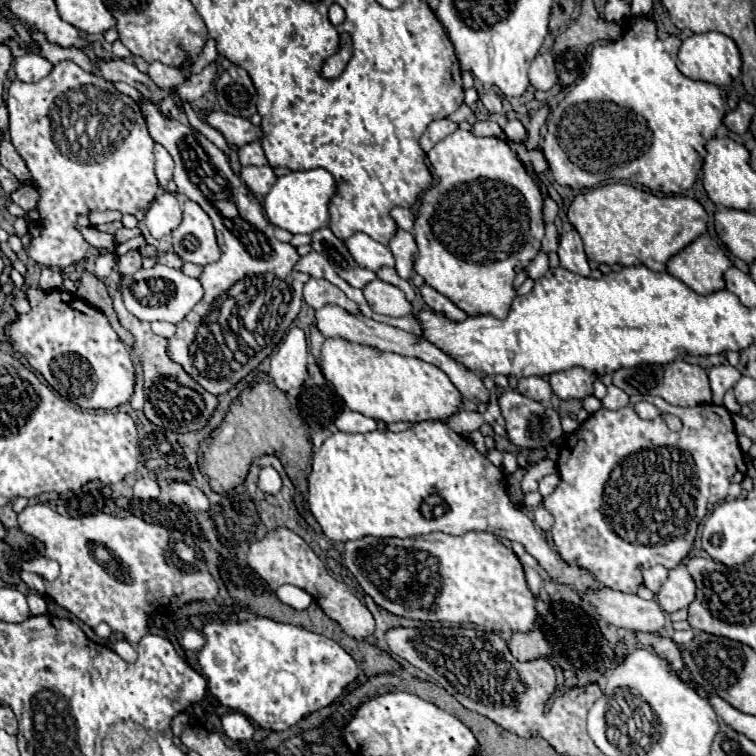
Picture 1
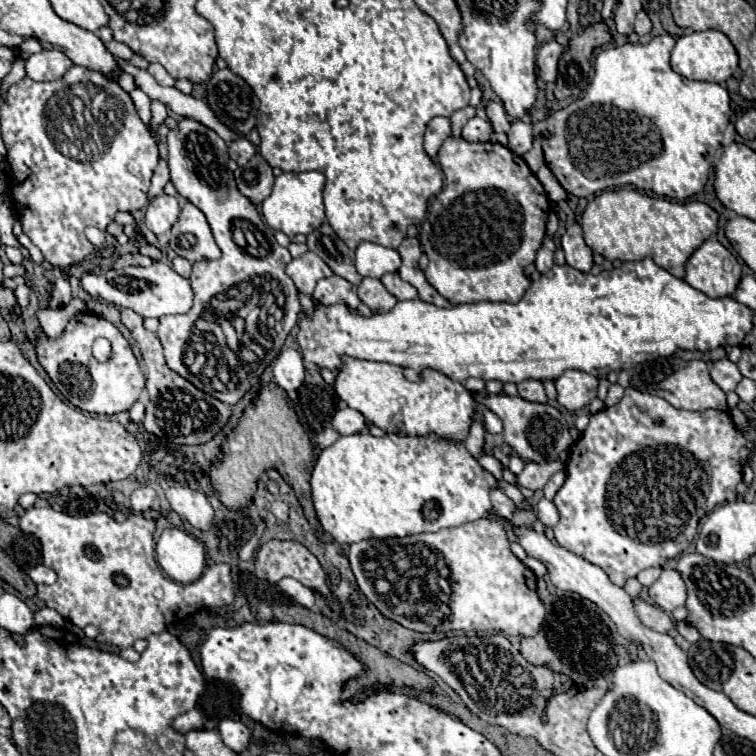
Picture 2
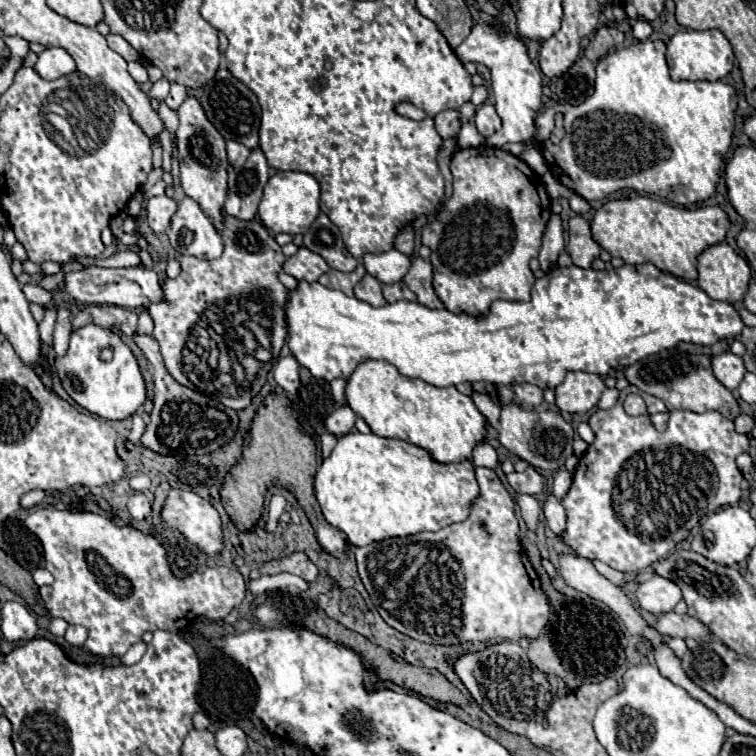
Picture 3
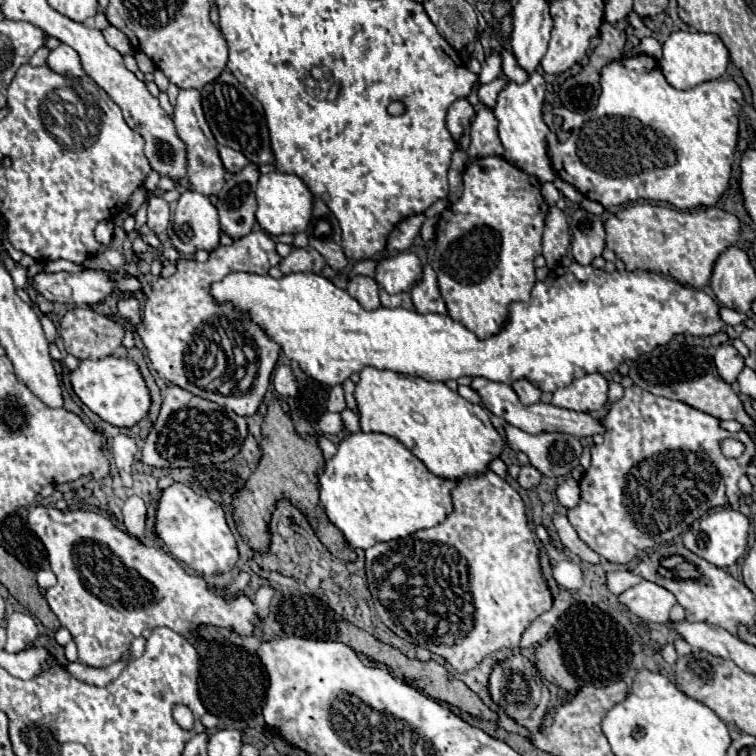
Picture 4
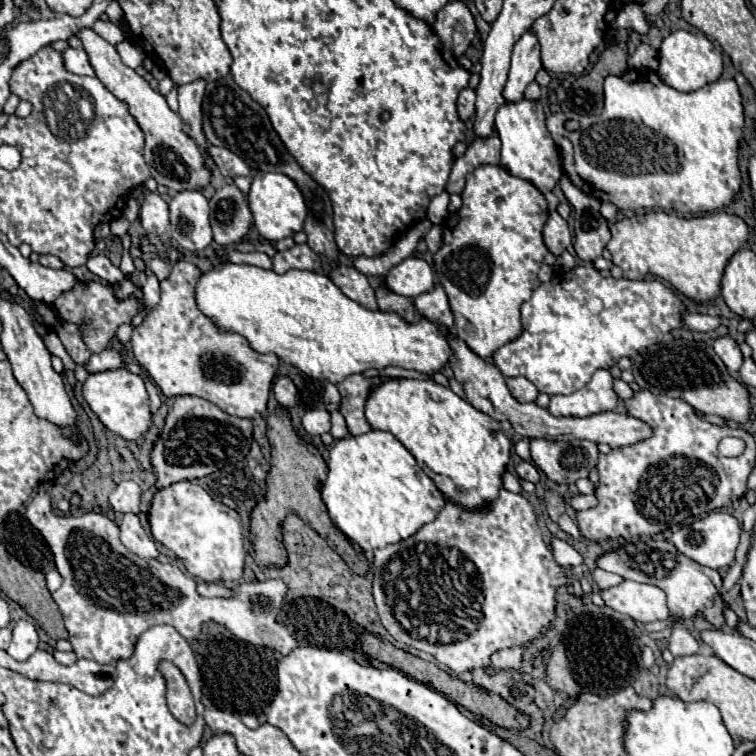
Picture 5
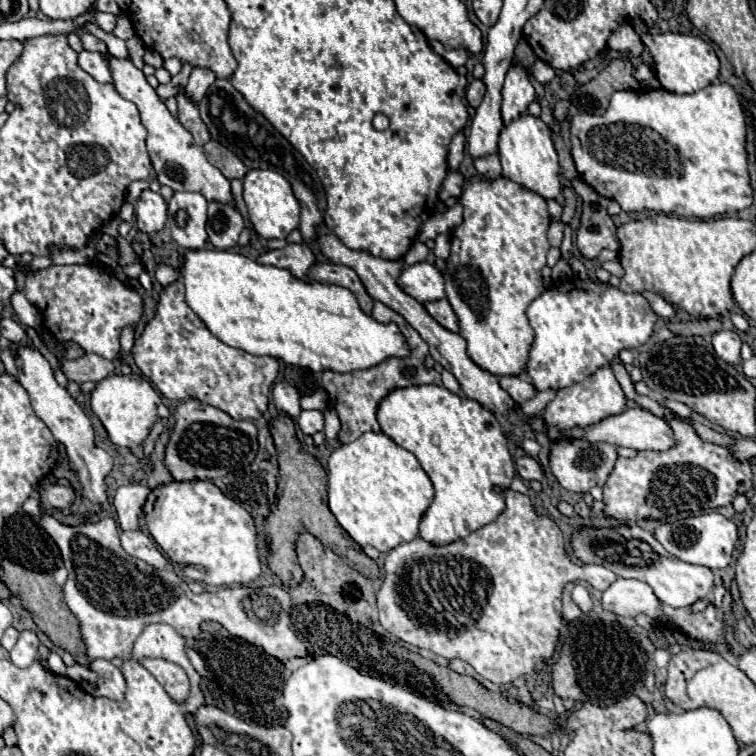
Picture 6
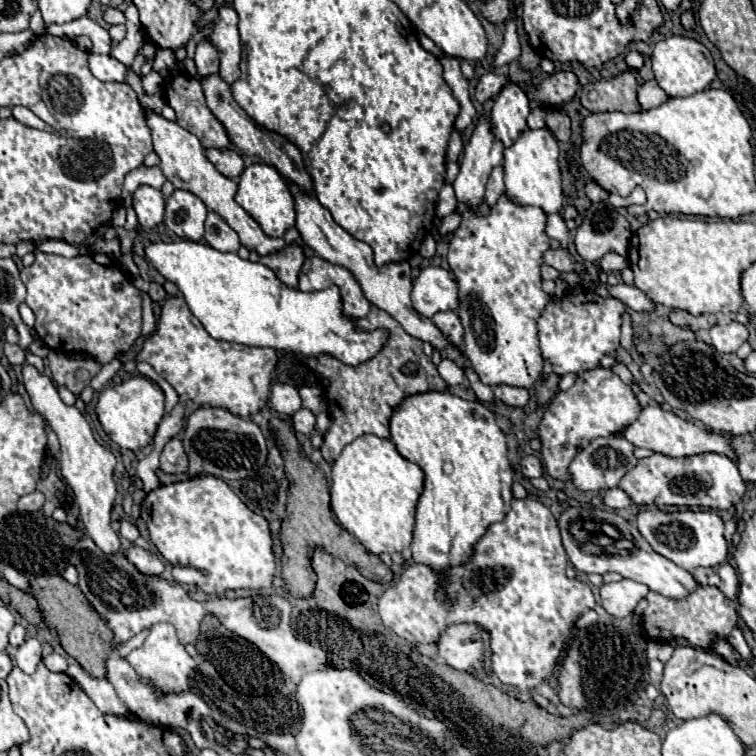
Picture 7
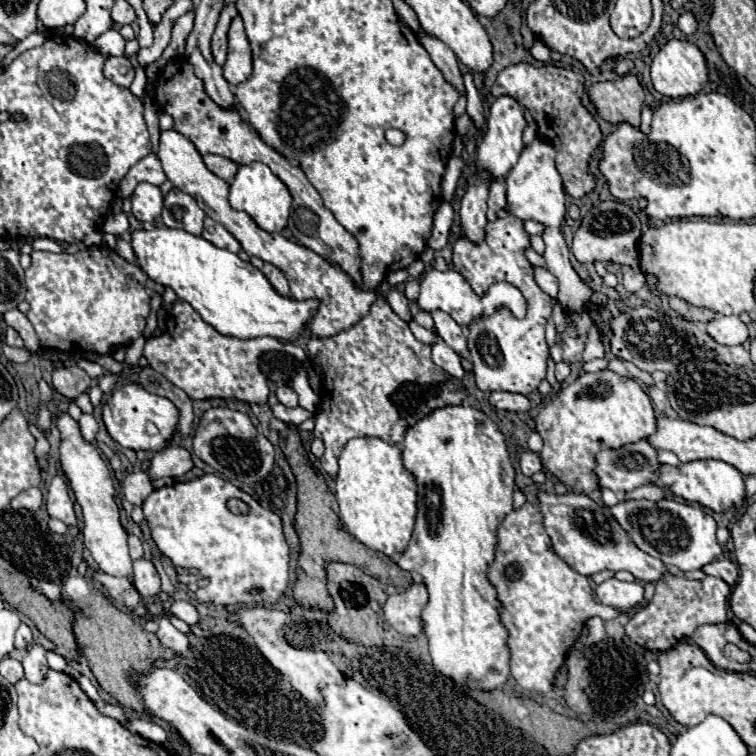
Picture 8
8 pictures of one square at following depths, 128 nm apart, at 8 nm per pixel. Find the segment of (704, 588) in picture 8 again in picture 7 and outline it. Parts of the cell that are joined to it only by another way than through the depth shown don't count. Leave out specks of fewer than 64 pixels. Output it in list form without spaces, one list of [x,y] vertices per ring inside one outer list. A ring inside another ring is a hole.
[[[696,586],[694,592],[690,592],[686,598],[672,600],[666,596],[660,596],[656,592],[648,594],[648,608],[642,614],[642,626],[650,640],[670,642],[674,638],[686,638],[692,646],[710,648],[712,636],[730,636],[730,630],[738,622],[736,604],[722,594],[720,588],[706,588]]]

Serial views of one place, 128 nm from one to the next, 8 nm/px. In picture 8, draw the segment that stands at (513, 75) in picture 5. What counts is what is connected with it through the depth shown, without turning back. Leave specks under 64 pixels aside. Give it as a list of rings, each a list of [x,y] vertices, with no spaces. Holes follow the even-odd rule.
[[[510,96],[496,98],[486,118],[486,136],[482,138],[476,150],[476,172],[488,172],[490,180],[504,180],[512,166],[518,162],[520,152],[524,150],[522,142],[524,126],[526,126],[524,108],[520,108],[520,104],[516,104],[516,100],[512,100]]]

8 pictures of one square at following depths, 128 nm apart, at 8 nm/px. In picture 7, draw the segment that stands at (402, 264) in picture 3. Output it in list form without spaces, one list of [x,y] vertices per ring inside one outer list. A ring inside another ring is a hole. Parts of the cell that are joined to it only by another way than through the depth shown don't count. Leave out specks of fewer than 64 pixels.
[[[426,266],[414,280],[412,305],[424,318],[432,318],[436,312],[458,310],[458,284],[452,274],[438,266]]]

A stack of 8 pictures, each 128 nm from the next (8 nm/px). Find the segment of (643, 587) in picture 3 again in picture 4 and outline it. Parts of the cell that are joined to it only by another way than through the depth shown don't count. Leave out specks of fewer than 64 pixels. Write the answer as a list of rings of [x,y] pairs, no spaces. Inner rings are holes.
[[[648,580],[624,590],[618,600],[644,622],[666,622],[670,608],[676,604],[672,592]]]

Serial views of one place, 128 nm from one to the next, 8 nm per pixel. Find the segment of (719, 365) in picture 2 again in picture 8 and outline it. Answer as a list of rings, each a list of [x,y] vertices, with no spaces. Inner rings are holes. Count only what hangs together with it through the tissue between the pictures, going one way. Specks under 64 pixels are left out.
[[[716,316],[706,324],[706,332],[720,344],[744,344],[748,340],[748,328],[738,316]]]

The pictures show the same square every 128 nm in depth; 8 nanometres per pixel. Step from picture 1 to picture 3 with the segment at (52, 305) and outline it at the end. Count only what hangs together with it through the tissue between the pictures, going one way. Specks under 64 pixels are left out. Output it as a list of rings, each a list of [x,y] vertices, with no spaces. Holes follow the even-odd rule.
[[[94,324],[80,328],[70,338],[68,354],[56,358],[56,370],[64,390],[88,412],[106,418],[106,420],[124,420],[132,416],[146,402],[146,386],[138,362],[130,348],[112,332]],[[112,348],[114,358],[104,362],[100,358],[100,350]]]

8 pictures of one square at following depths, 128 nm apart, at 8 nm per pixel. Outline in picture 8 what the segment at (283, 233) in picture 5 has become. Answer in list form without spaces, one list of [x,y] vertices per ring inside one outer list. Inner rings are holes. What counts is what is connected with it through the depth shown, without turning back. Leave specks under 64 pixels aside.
[[[252,162],[246,166],[240,166],[234,182],[230,184],[230,196],[228,202],[234,210],[246,212],[262,230],[266,232],[282,232],[282,228],[288,222],[290,216],[290,206],[292,206],[292,196],[286,188],[286,184],[272,174],[272,170],[262,164],[262,162]]]

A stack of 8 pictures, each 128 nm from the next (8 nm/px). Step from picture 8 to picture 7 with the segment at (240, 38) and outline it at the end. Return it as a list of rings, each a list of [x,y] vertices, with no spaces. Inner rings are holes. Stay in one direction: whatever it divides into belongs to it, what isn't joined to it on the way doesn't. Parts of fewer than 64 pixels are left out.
[[[226,6],[220,8],[210,40],[216,44],[216,48],[220,48],[222,80],[228,84],[234,84],[240,78],[240,60],[242,60],[238,14],[234,8],[226,8]]]

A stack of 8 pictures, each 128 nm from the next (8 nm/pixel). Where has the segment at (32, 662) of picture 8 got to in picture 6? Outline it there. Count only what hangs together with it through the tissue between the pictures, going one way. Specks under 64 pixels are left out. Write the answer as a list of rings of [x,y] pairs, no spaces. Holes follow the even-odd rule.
[[[24,630],[16,642],[16,646],[10,650],[10,660],[18,666],[18,668],[28,668],[36,658],[38,658],[38,638],[34,632]]]

